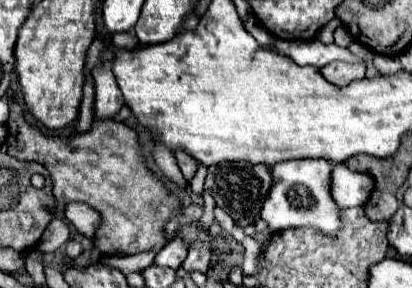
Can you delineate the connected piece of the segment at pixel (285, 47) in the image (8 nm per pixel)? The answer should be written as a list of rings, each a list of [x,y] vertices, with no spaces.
[[[273,40],[273,48],[279,54],[285,54],[299,66],[315,66],[323,68],[333,60],[345,60],[351,64],[365,64],[363,58],[351,54],[347,48],[337,44],[323,44],[321,40],[311,42],[289,42],[289,40]]]

